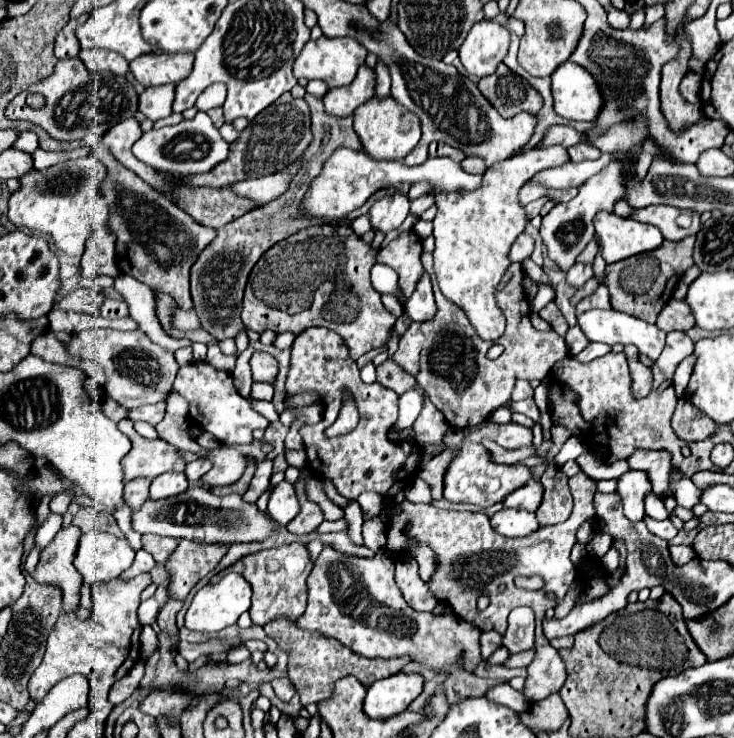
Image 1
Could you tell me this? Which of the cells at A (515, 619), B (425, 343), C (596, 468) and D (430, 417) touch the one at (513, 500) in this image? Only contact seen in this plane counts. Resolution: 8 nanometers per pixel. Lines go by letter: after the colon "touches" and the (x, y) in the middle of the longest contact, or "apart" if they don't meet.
A: apart
B: apart
C: apart
D: apart

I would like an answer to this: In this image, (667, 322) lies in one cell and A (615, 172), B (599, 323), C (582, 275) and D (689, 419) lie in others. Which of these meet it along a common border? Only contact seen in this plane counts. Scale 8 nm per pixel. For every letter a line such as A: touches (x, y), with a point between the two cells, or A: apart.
A: apart
B: touches (660, 328)
C: apart
D: apart

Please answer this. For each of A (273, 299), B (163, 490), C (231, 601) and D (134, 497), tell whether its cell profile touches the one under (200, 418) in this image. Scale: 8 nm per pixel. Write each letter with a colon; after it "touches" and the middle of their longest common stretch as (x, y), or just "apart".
A: apart
B: apart
C: apart
D: apart

